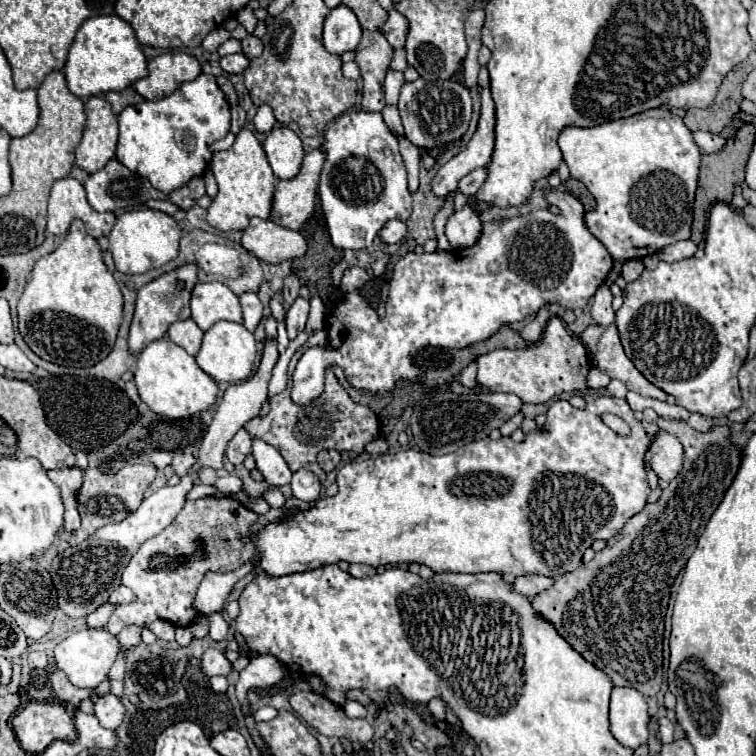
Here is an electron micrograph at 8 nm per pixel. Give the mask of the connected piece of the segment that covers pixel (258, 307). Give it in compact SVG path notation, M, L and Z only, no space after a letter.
M242 293L238 299L240 299L240 305L242 305L244 327L248 331L254 331L256 325L260 323L260 319L262 319L262 303L260 303L256 293Z

